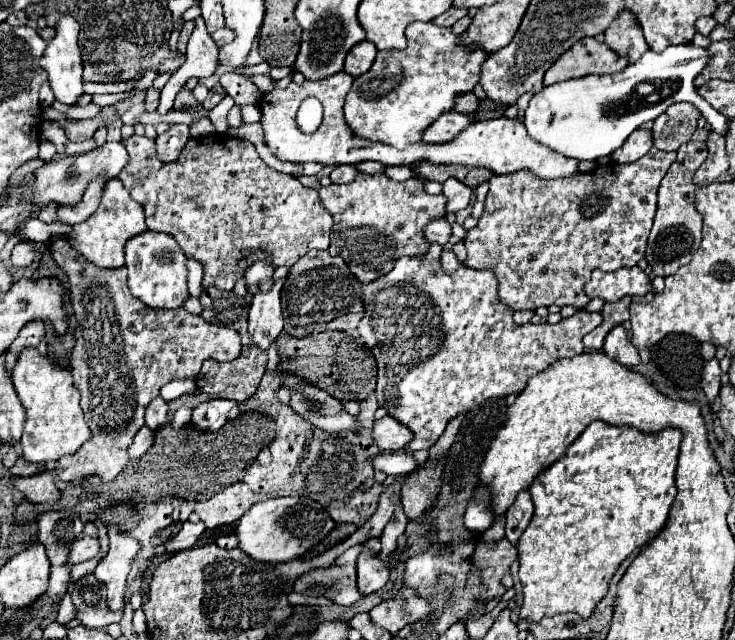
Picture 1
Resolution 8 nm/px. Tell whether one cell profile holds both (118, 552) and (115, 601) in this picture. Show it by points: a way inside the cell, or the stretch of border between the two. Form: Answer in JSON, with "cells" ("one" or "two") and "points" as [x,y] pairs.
{"cells":"one","points":[[120,577]]}

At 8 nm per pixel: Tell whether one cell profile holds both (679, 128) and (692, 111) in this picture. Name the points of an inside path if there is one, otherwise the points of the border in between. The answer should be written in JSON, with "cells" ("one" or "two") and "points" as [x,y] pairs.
{"cells":"one","points":[[686,122]]}

